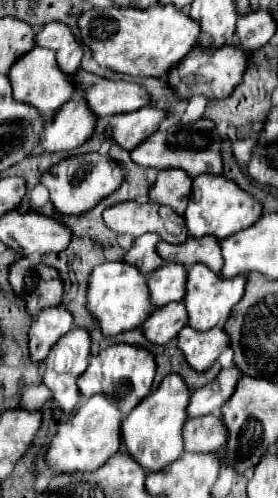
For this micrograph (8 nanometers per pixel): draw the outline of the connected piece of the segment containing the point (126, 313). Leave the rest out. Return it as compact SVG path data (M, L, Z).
M104 262L96 266L88 282L88 310L100 320L104 336L116 336L142 326L150 312L154 312L154 304L150 304L150 288L146 288L146 276L126 262Z

